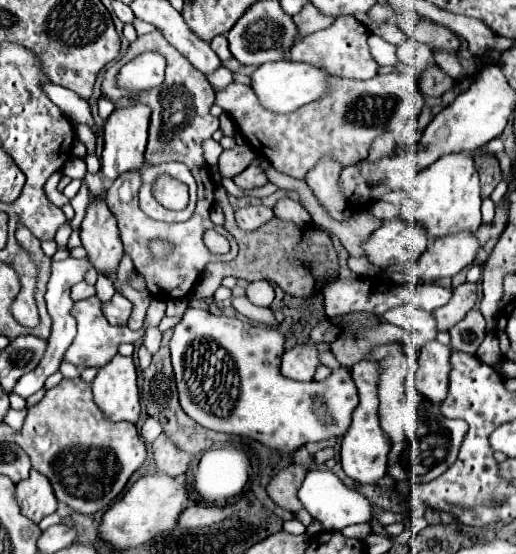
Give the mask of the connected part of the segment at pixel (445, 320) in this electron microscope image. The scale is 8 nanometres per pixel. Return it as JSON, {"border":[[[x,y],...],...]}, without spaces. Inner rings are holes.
{"border":[[[464,283],[452,291],[452,299],[434,311],[438,331],[448,331],[454,327],[464,315],[476,305],[476,285],[474,283]]]}

